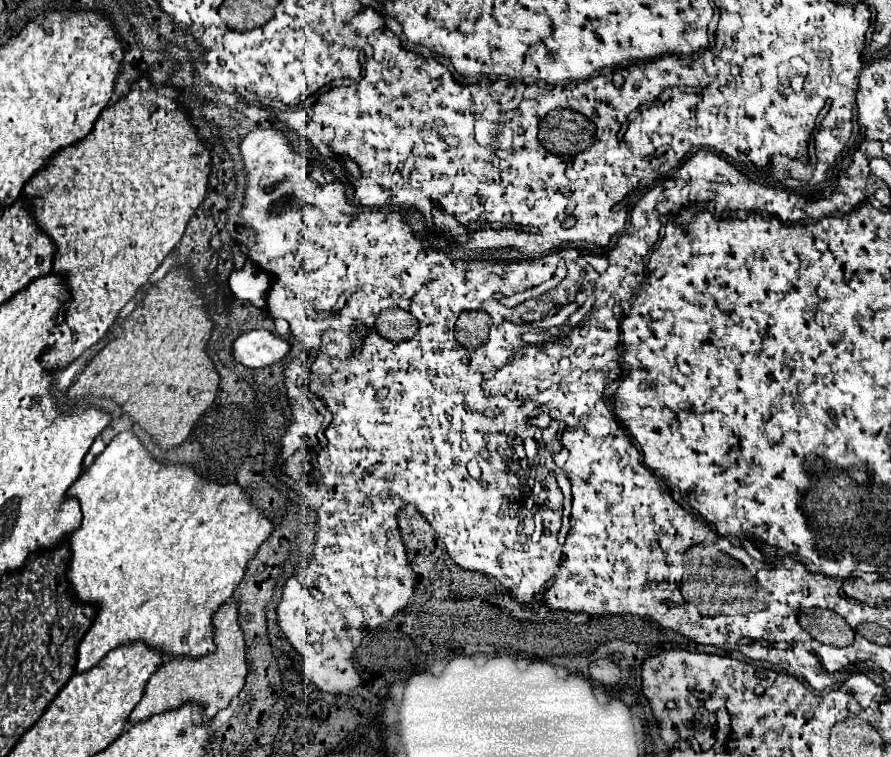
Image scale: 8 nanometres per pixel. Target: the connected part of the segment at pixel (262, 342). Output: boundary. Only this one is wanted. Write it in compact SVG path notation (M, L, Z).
M246 331L232 341L234 361L246 367L266 367L278 363L290 345L270 331Z

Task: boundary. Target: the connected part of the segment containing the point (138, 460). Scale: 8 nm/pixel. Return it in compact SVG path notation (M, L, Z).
M120 433L116 435L108 447L102 451L100 457L86 469L76 483L68 489L68 495L72 499L78 499L80 509L82 509L82 525L70 535L70 547L72 547L72 563L68 563L68 583L72 583L72 595L80 599L80 603L92 603L96 607L96 623L88 629L88 635L80 641L80 651L78 651L78 663L76 663L76 673L84 673L92 669L108 651L116 647L124 647L130 643L146 643L150 649L158 651L164 661L170 661L174 657L204 657L214 651L212 643L212 617L218 611L220 603L232 597L236 585L244 577L244 569L248 561L254 557L256 549L268 539L272 533L274 525L262 517L262 513L250 505L250 499L244 495L244 491L238 485L216 485L204 481L192 467L186 465L164 465L154 461L148 451L142 447L142 443L132 435L132 433Z

